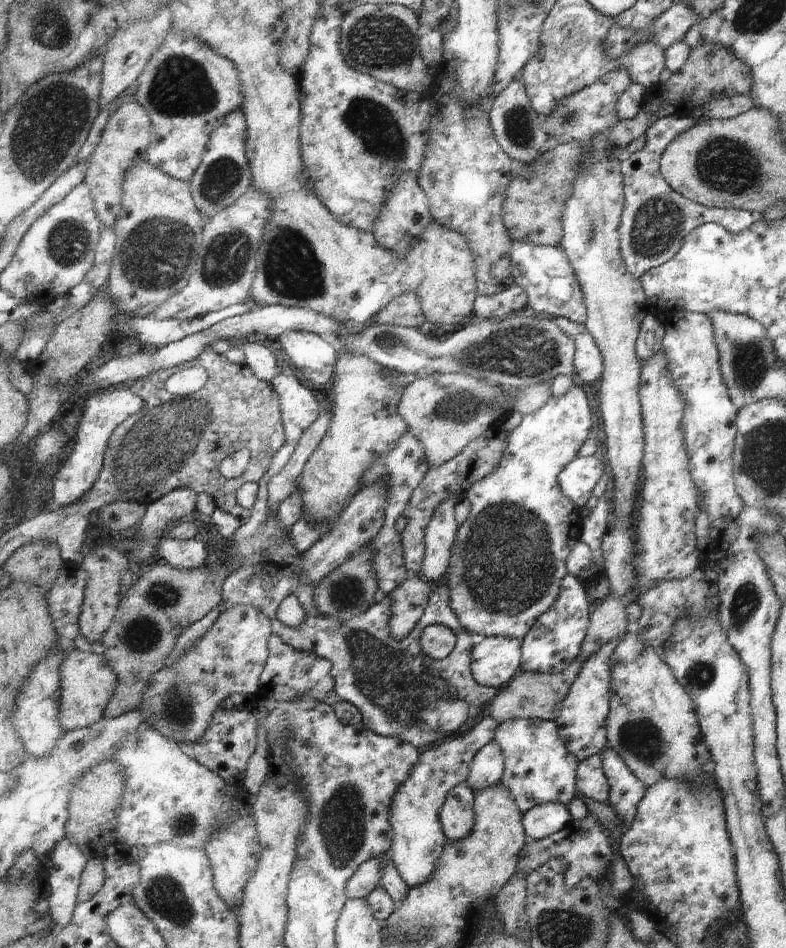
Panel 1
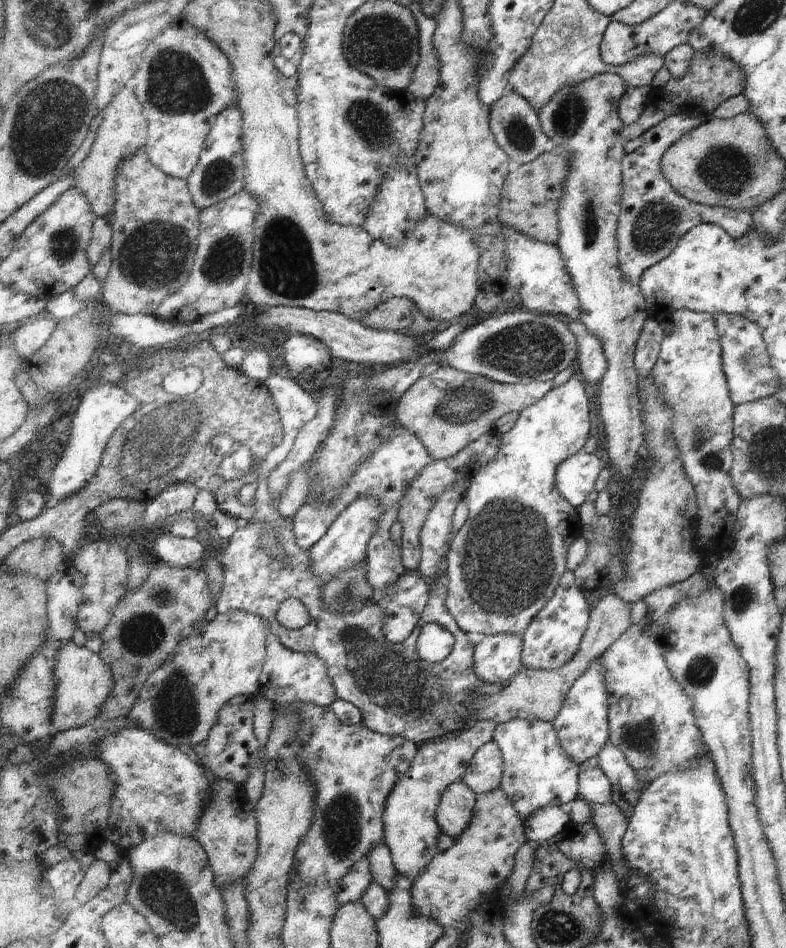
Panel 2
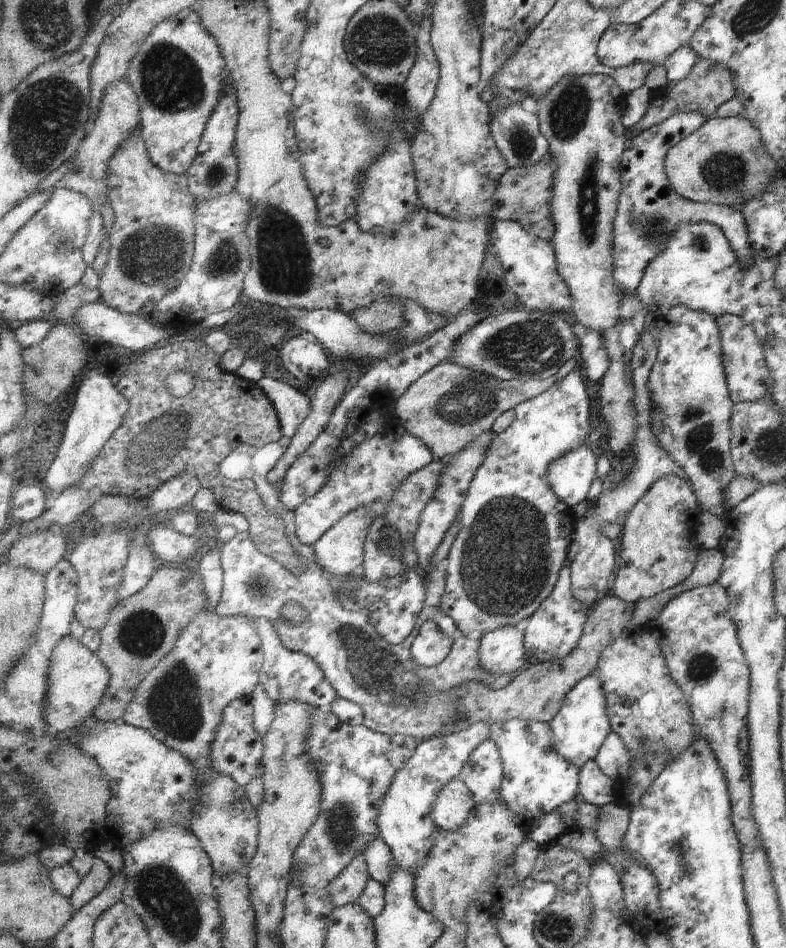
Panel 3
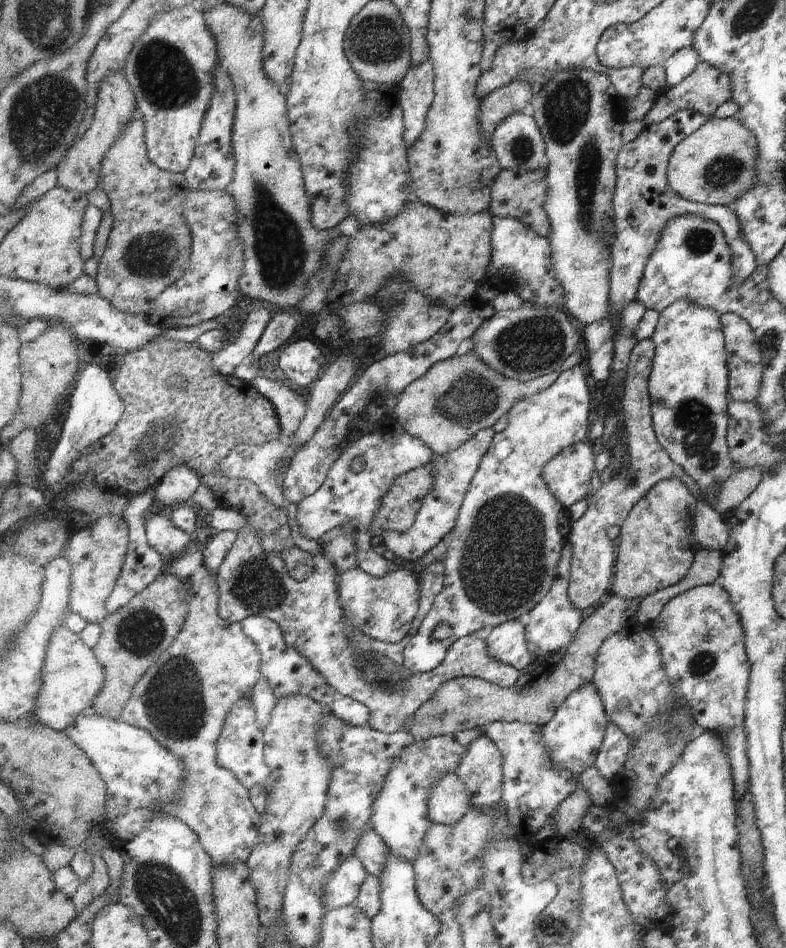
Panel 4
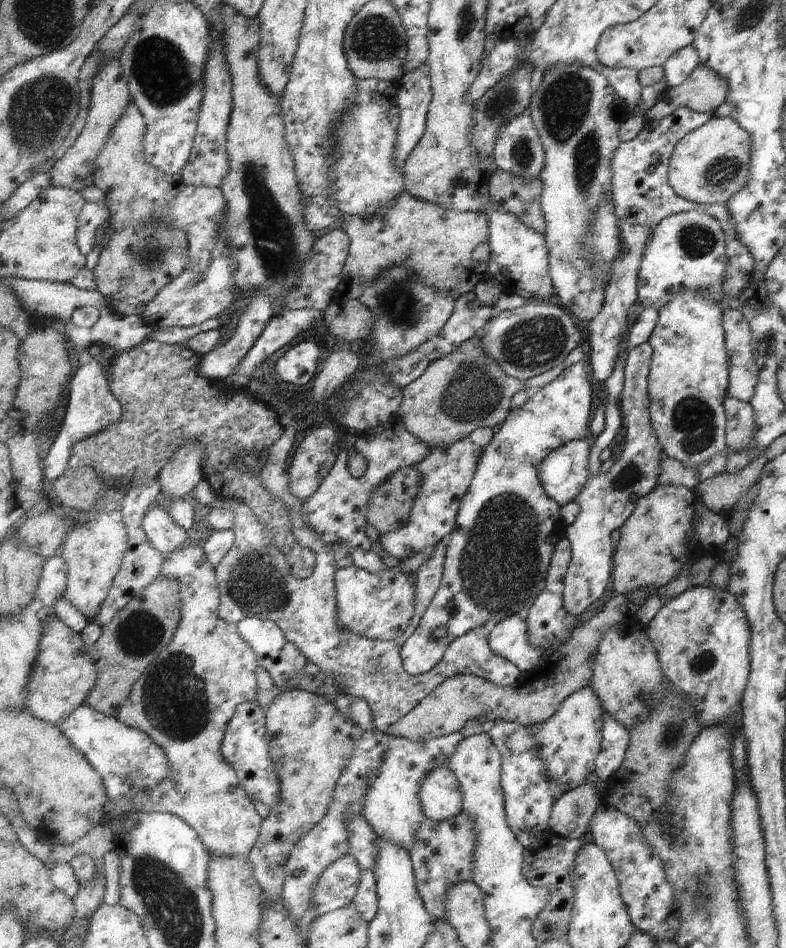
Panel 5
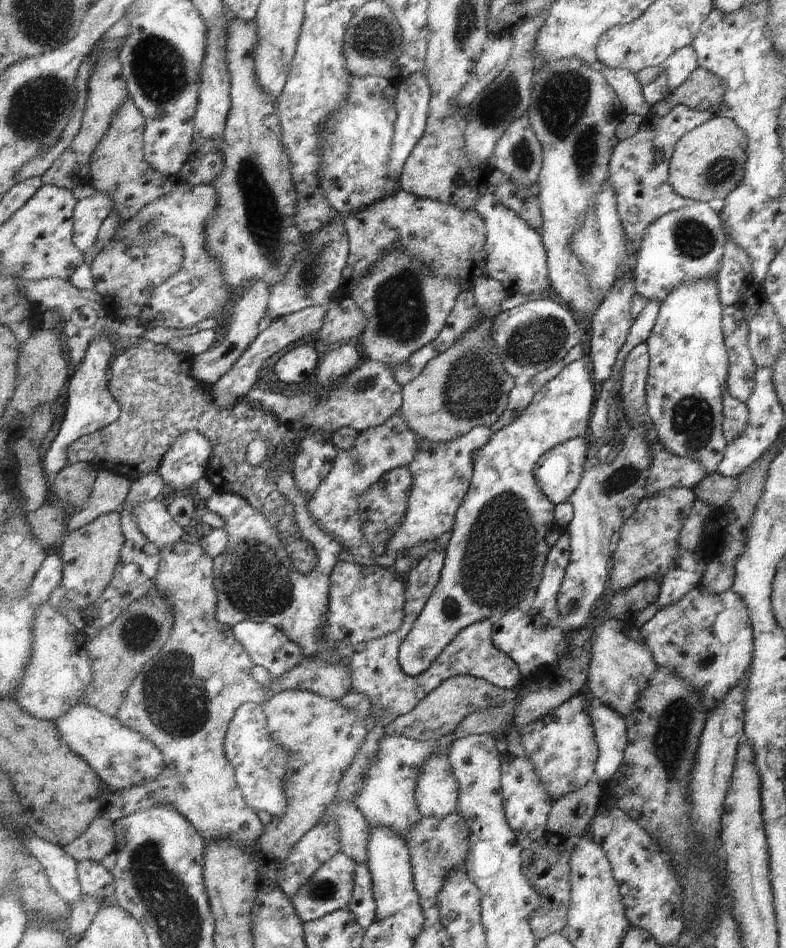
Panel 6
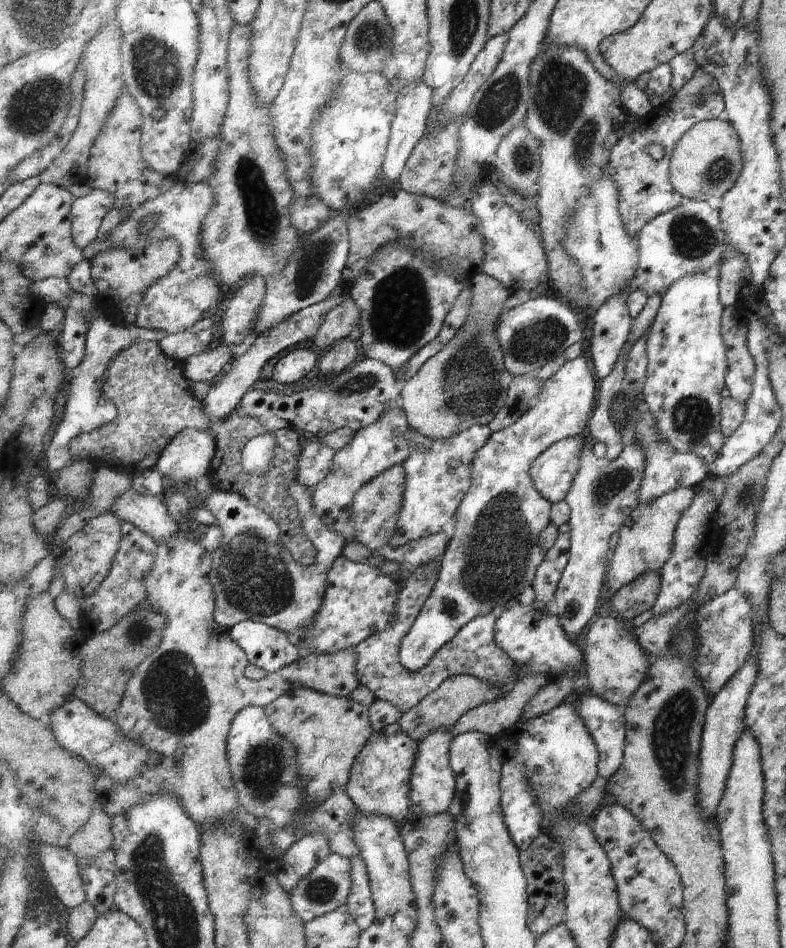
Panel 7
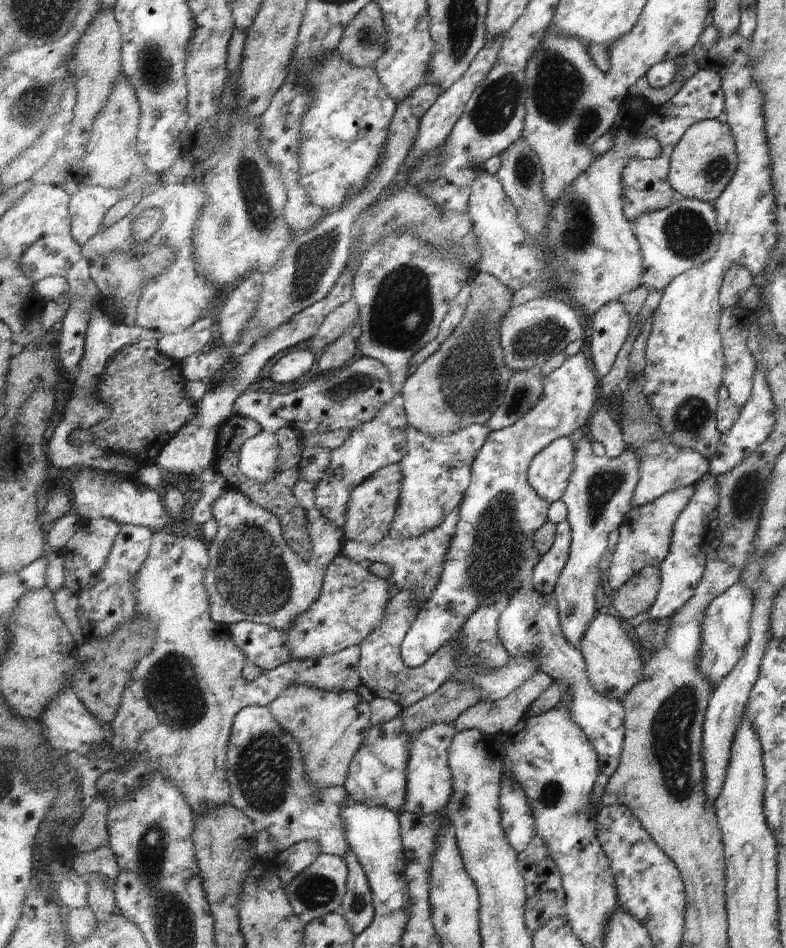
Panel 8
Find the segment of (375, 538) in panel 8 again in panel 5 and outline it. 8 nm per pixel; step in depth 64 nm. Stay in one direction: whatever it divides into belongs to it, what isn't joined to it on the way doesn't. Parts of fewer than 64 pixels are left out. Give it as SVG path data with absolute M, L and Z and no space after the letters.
M407 467L397 471L376 492L368 519L380 536L404 529L412 522L412 512L423 486L422 472L417 467Z

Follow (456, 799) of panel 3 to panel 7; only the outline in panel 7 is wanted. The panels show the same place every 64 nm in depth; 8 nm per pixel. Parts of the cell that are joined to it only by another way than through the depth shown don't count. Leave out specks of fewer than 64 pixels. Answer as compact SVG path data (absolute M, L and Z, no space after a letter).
M447 727L429 733L420 741L420 750L416 766L412 768L411 811L417 817L432 817L449 812L453 799L456 798L456 773L450 764L450 746L454 734Z

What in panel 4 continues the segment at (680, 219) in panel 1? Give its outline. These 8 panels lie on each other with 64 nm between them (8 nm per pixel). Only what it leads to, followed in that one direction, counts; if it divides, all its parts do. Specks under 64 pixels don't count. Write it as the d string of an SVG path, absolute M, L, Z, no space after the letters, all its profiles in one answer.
M679 111L667 120L654 126L645 126L637 138L624 144L616 162L617 186L614 199L615 215L613 216L615 232L612 245L612 274L610 307L612 312L607 319L599 323L585 325L583 338L586 345L590 376L594 380L609 380L614 363L614 338L617 328L623 324L623 310L633 302L639 294L640 284L644 278L644 270L650 256L656 251L657 245L664 234L664 228L677 217L697 215L720 225L724 239L732 255L734 283L738 285L748 278L755 270L757 262L755 254L745 236L742 235L741 224L732 209L726 205L708 205L696 203L682 197L669 184L668 166L670 156L676 146L691 136L708 117L697 111Z

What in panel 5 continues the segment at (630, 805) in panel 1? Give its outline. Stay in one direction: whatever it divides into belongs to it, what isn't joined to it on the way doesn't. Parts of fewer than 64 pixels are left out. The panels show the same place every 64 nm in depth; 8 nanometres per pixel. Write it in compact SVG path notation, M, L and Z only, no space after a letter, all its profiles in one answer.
M613 716L605 717L604 739L600 755L596 760L596 773L601 780L609 781L625 762L631 742L630 730Z

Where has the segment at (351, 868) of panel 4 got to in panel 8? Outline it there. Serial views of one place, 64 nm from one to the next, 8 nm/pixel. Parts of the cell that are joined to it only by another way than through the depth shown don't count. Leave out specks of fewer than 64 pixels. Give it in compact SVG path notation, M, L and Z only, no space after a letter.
M321 853L307 871L302 872L287 888L289 900L297 916L307 925L321 916L333 912L339 912L344 903L344 896L348 892L349 867L344 857Z

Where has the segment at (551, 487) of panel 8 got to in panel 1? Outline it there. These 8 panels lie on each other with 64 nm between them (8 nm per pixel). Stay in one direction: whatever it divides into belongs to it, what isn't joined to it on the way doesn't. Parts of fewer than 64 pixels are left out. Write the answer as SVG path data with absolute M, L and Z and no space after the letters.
M578 456L561 472L560 487L579 508L584 507L603 474L605 466L599 458Z

